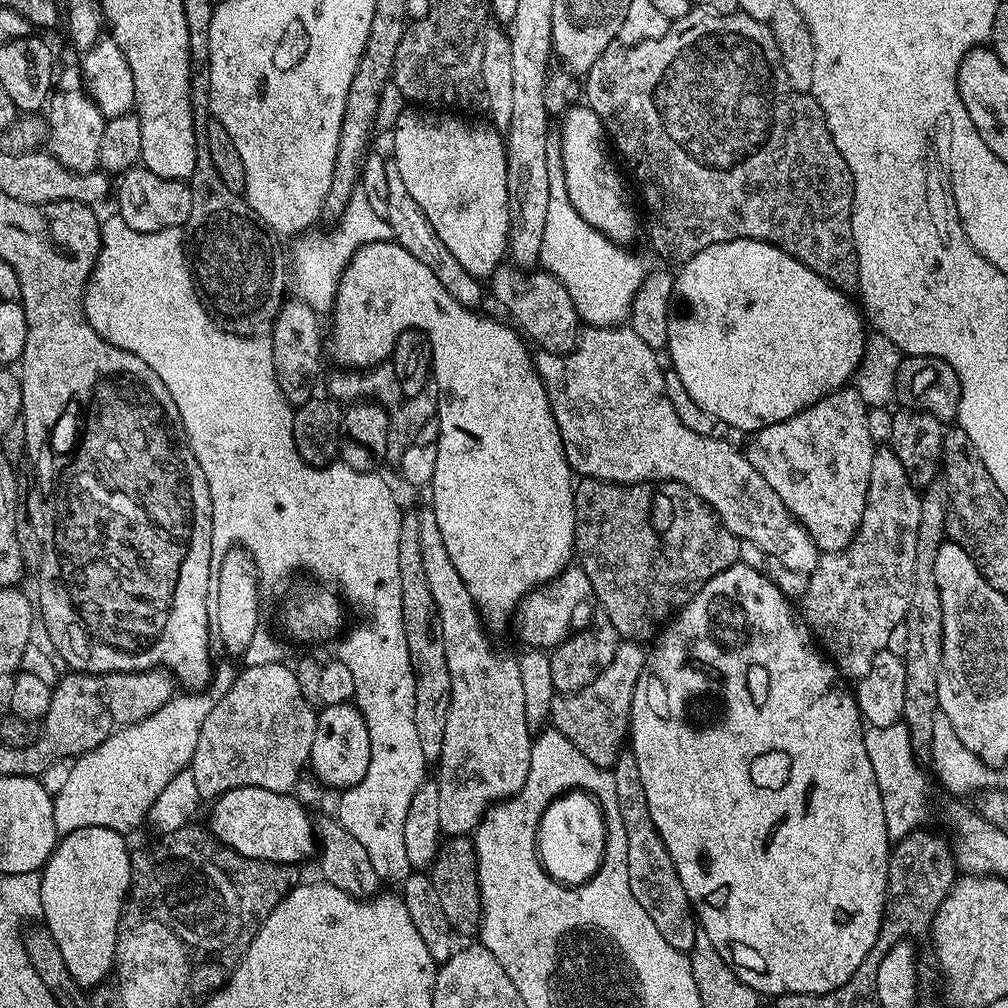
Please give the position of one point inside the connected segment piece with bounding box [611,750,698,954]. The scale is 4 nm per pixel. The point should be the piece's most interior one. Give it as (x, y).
(655, 884)

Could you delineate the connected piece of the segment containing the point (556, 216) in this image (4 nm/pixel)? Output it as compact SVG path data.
M555 151L546 154L546 178L550 184L550 198L546 202L546 228L542 230L540 264L543 271L562 284L576 307L577 317L593 328L620 326L632 311L632 299L644 281L646 265L625 245L615 244L594 226L590 226L574 210L566 194L564 171Z

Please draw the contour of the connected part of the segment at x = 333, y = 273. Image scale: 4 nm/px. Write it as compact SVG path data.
M360 190L353 192L344 213L340 215L340 219L335 221L334 226L329 232L309 231L307 234L301 235L295 241L296 245L292 248L292 268L290 264L290 276L296 279L295 295L300 298L313 298L312 296L320 296L320 300L324 306L331 305L336 297L336 287L340 284L340 276L344 273L344 267L348 265L350 258L362 246L366 246L370 242L382 242L383 240L392 239L392 227L387 218L374 214L373 207L364 197L364 193Z

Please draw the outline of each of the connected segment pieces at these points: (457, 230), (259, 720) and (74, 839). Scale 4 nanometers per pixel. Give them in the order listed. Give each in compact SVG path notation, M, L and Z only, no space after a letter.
M405 107L400 113L400 117L396 119L392 132L392 156L394 159L394 167L398 170L398 174L402 178L402 183L406 185L406 190L410 190L410 198L414 198L414 202L418 202L418 206L422 210L422 214L426 214L426 218L430 222L430 226L434 230L434 234L438 234L438 238L442 238L442 246L446 246L446 250L450 250L450 254L454 254L454 258L458 258L461 266L477 278L489 277L500 266L505 259L508 250L508 187L506 186L506 154L504 153L505 139L501 133L495 128L484 124L471 124L468 120L463 120L463 115L448 114L452 116L443 116L440 110L417 110L415 107Z
M283 662L247 666L244 673L228 688L228 693L221 700L213 703L210 714L202 722L198 734L198 746L190 765L195 785L201 797L215 798L226 790L242 786L258 786L275 792L291 793L300 771L305 771L309 763L308 755L314 746L317 709L302 698L302 689L291 667Z
M83 828L82 830L74 830L73 832L61 835L59 837L56 849L52 851L51 858L45 862L42 871L40 872L40 912L44 920L43 927L47 928L48 932L54 938L54 942L58 942L58 950L62 952L62 962L66 962L66 970L70 970L70 978L74 978L74 982L78 982L78 986L85 990L92 990L95 984L100 984L104 979L109 979L110 973L114 968L116 959L116 932L120 929L120 918L125 911L126 903L124 904L124 895L129 895L132 887L132 862L133 857L128 856L128 848L124 845L125 837L119 832L110 830L109 828Z

